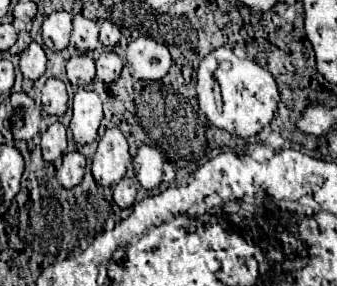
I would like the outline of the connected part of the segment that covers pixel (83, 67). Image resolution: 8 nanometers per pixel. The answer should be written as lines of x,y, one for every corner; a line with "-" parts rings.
75,54
67,60
67,78
73,86
85,86
95,78
95,62
87,54

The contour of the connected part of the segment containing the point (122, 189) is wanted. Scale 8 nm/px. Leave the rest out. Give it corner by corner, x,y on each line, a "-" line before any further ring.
123,178
115,188
113,188
113,200
119,208
129,208
135,202
135,194
137,194
137,186
131,178

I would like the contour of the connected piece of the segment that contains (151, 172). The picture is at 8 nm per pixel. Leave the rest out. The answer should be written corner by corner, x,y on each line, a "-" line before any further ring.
141,146
133,158
135,178
145,190
155,190
163,176
163,154
151,146

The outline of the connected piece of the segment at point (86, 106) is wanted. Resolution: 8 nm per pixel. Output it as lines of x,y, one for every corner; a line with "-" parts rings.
79,88
73,96
73,118
71,118
71,132
77,144
85,146
97,138
99,122
103,120
101,98
93,90

